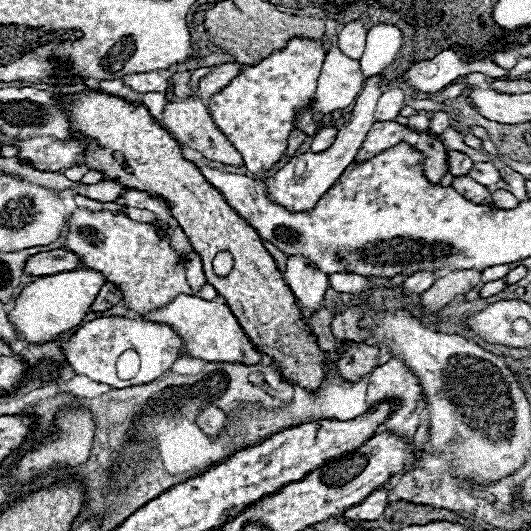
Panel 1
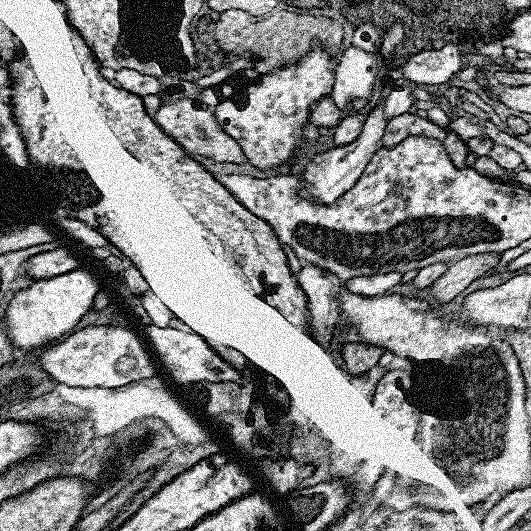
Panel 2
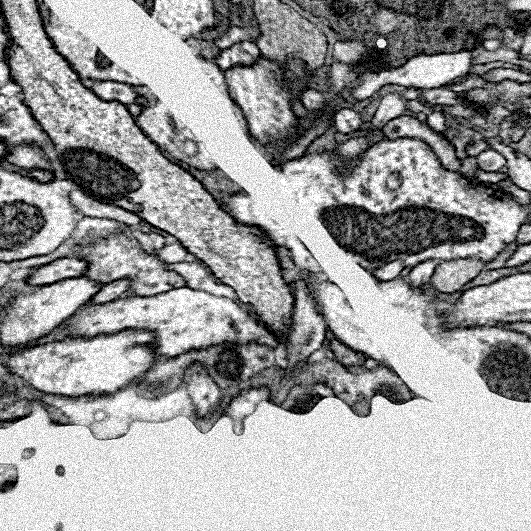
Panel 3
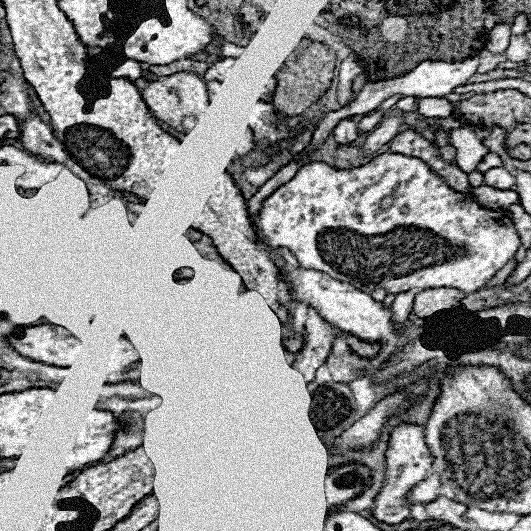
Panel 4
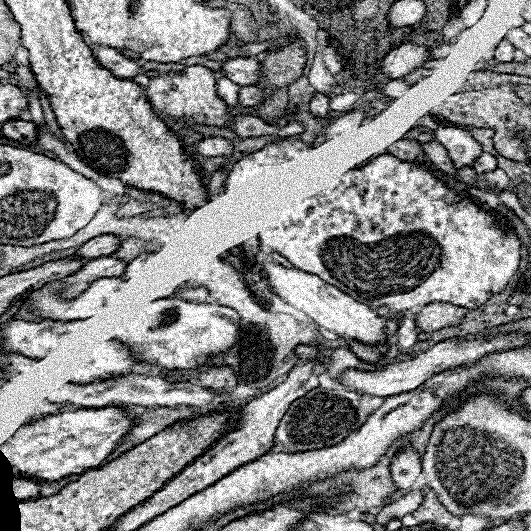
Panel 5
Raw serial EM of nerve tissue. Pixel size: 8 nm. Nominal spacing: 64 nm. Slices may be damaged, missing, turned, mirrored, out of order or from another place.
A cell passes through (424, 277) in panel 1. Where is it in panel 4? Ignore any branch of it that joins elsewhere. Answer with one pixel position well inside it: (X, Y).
(403, 304)

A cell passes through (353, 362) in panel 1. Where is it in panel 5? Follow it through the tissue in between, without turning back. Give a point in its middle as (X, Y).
(370, 354)

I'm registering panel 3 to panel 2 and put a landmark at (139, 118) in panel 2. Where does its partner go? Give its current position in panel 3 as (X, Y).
(126, 129)

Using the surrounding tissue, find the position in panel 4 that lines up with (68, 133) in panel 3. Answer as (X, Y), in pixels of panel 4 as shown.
(72, 113)

